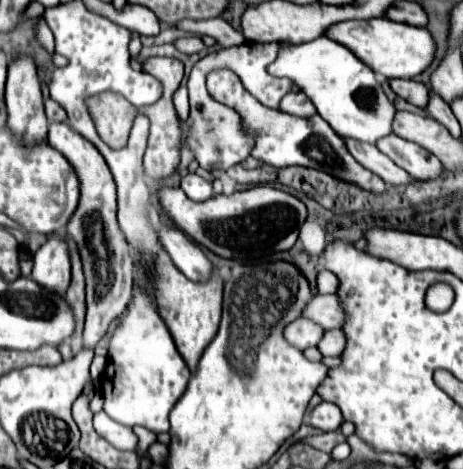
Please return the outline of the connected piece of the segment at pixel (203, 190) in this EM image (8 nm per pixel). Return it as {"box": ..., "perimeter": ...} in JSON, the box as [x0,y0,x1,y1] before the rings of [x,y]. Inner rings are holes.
{"box":[180,174,212,202],"perimeter":[[[186,174],[180,182],[180,188],[194,202],[202,202],[202,200],[208,200],[212,196],[212,184],[198,174]]]}

